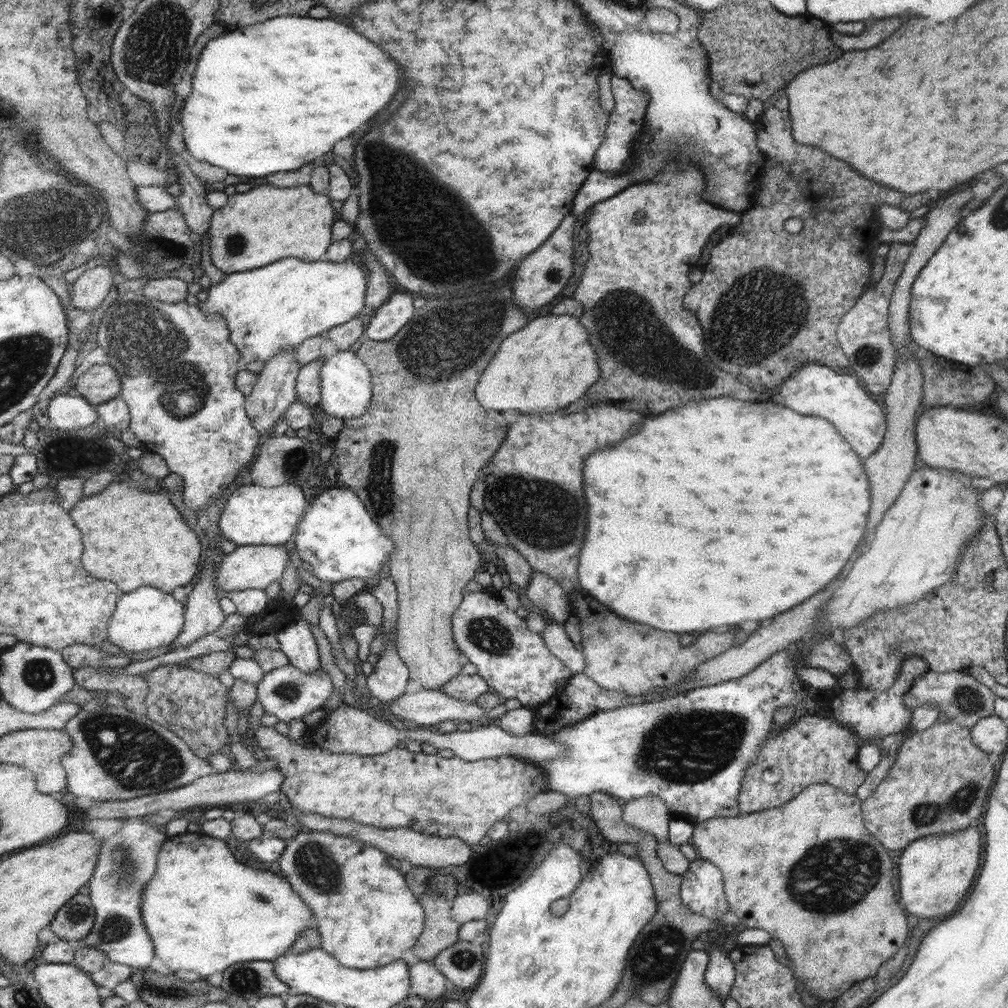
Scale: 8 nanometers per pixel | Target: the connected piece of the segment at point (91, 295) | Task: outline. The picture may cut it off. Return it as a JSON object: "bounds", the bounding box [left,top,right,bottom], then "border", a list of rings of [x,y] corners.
{"bounds":[73,265,115,311],"border":[[[108,265],[90,266],[73,283],[74,305],[84,311],[99,308],[114,284],[115,276]]]}

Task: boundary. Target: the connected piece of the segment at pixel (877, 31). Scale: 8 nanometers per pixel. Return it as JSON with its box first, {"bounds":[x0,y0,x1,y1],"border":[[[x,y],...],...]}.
{"bounds":[833,18,899,50],"border":[[[885,18],[885,20],[871,20],[857,36],[843,36],[833,32],[833,44],[841,50],[865,50],[879,44],[883,38],[891,36],[899,28],[899,18]]]}

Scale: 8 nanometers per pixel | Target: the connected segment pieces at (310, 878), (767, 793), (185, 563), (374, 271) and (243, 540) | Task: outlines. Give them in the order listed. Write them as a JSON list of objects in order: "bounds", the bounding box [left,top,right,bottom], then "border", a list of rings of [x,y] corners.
[{"bounds":[279,832,424,969],"border":[[[296,832],[285,843],[279,856],[279,876],[287,880],[289,888],[309,904],[319,933],[320,948],[335,957],[345,968],[373,969],[399,961],[404,950],[416,944],[424,930],[424,911],[411,896],[403,874],[387,864],[387,856],[373,845],[355,838],[333,836],[327,832]]]},{"bounds":[737,713,868,814],"border":[[[801,713],[796,722],[785,726],[761,748],[761,756],[745,770],[737,798],[740,812],[749,814],[777,808],[811,784],[833,785],[841,792],[855,795],[868,778],[868,773],[857,766],[858,748],[855,736],[841,728],[835,719],[813,718],[813,713]]]},{"bounds":[71,480,199,594],"border":[[[117,480],[105,492],[79,502],[71,516],[84,536],[85,568],[92,576],[101,576],[101,580],[113,580],[127,594],[133,592],[137,586],[153,586],[170,594],[175,588],[185,586],[197,572],[199,540],[181,520],[175,506],[169,504],[165,493],[145,494],[145,490],[133,490],[130,482]]]},{"bounds":[362,248,395,311],"border":[[[368,248],[363,250],[362,266],[366,268],[364,307],[374,311],[387,302],[395,288],[388,272],[381,266],[381,263]]]},{"bounds":[218,482,305,546],"border":[[[244,482],[230,495],[218,520],[218,527],[223,538],[238,546],[289,545],[297,523],[305,512],[303,492],[293,484],[281,484],[265,488]]]}]

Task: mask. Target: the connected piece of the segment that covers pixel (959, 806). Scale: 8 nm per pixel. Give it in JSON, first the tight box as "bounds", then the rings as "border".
{"bounds":[860,719,993,850],"border":[[[939,719],[925,730],[908,732],[887,776],[860,803],[865,828],[889,850],[903,850],[924,836],[965,830],[981,814],[993,778],[993,764],[972,743],[970,729]]]}

